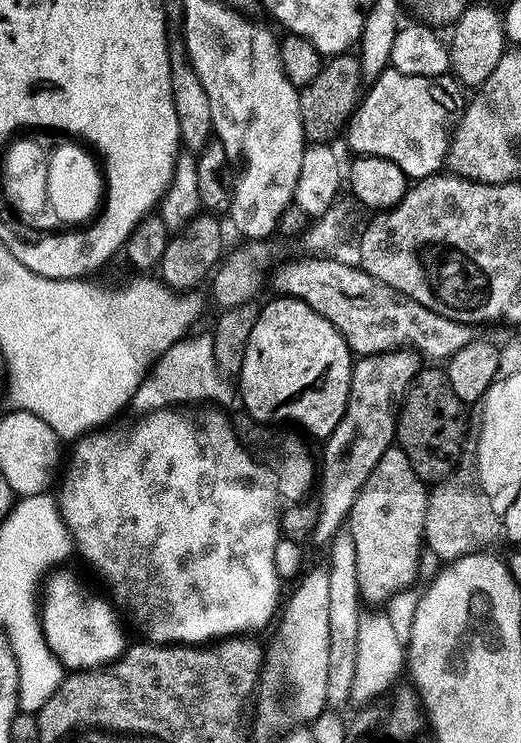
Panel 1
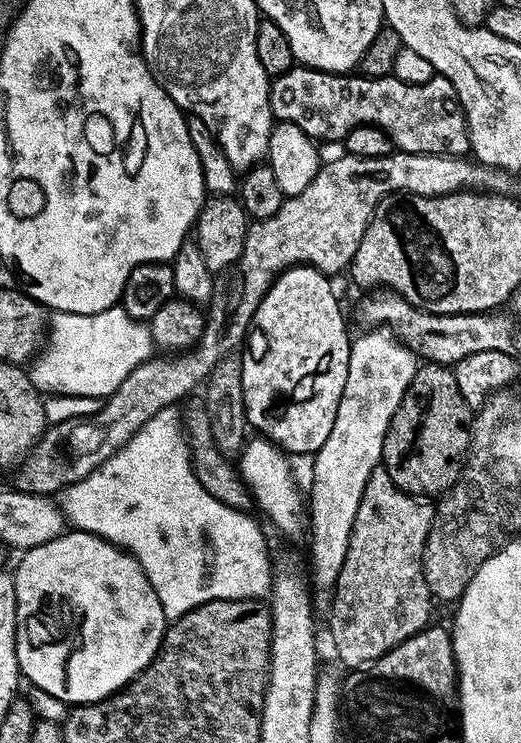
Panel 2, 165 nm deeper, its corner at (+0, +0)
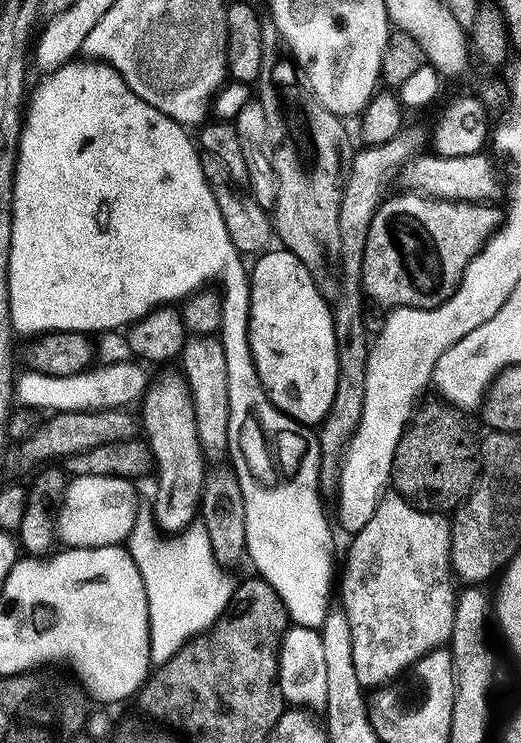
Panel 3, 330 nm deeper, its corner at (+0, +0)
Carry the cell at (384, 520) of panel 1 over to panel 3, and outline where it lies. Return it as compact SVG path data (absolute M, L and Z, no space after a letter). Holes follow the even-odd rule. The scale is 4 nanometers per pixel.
M393 490L385 491L370 522L351 537L344 577L338 580L338 596L340 592L342 610L350 622L354 674L358 674L364 689L375 690L393 683L427 652L443 648L451 641L458 595L450 558L451 537L452 526L445 513L416 509Z

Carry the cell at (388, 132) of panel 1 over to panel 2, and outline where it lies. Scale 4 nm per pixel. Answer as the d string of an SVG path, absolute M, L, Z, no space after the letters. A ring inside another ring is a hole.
M294 66L291 71L275 77L271 85L273 117L284 124L297 124L307 136L312 137L313 141L336 140L340 142L356 128L370 124L374 128L381 128L401 152L461 158L469 155L468 119L464 116L464 108L460 105L460 99L452 83L439 74L433 76L432 80L425 84L407 84L394 75L337 74L319 72L316 68L307 66Z

